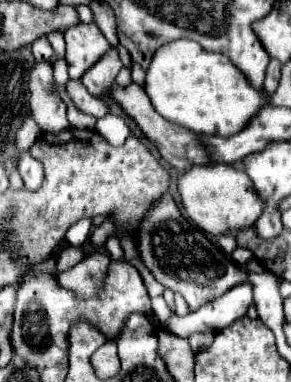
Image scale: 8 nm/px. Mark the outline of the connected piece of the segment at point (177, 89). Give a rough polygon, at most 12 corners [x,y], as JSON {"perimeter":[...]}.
{"perimeter":[[155,51],[145,93],[195,133],[241,131],[265,103],[225,55]]}

